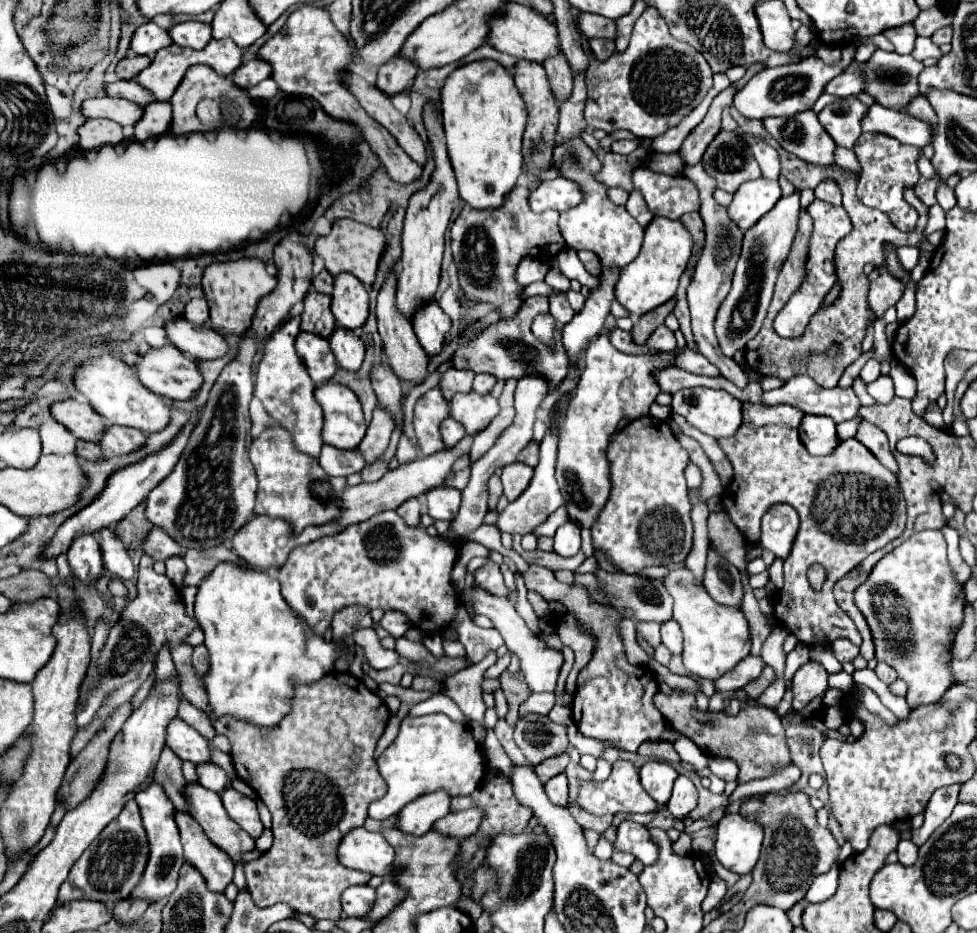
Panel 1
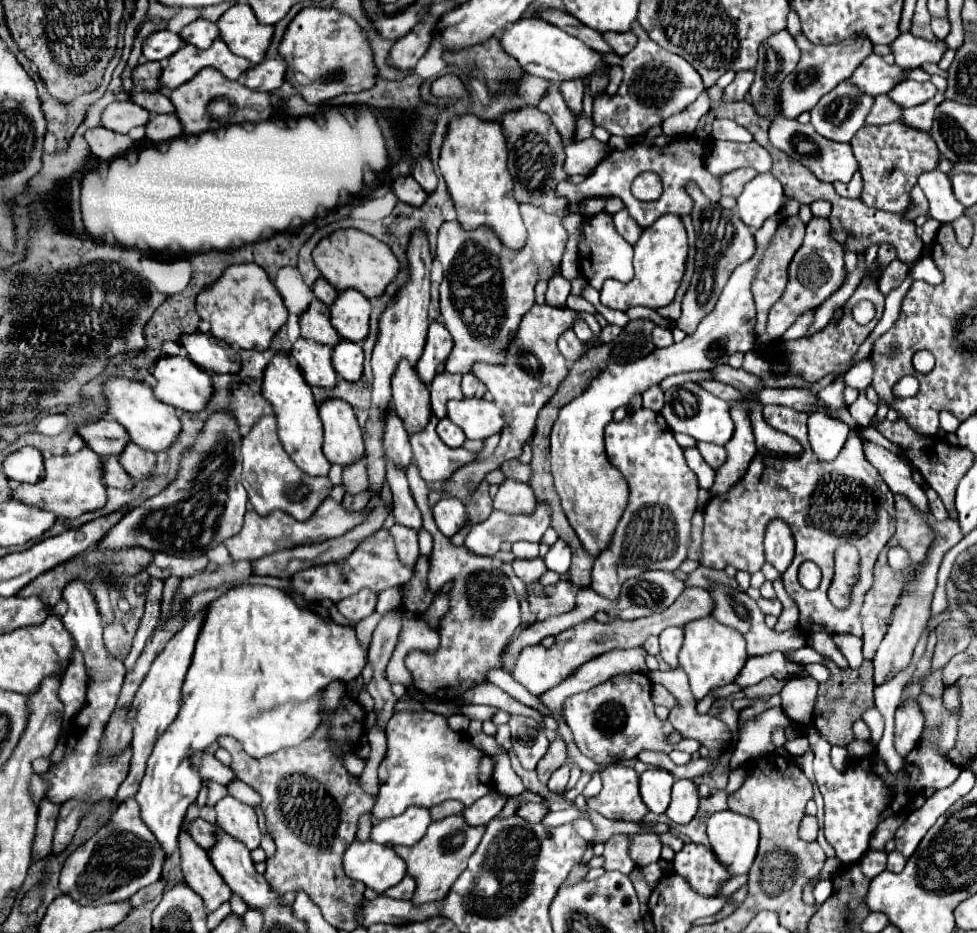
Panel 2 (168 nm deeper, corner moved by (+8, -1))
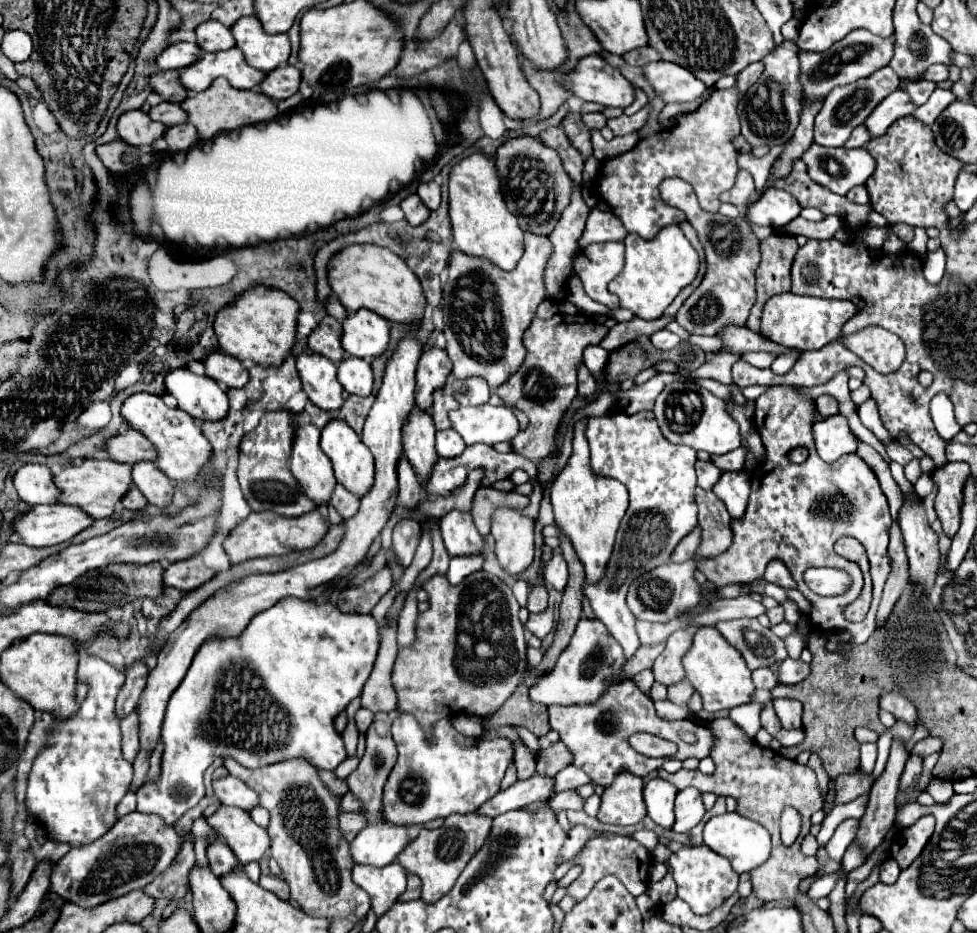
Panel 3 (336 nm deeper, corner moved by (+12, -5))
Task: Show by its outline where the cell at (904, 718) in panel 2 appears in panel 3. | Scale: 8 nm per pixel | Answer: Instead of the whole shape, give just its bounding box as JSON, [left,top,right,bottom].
[856,740,908,858]

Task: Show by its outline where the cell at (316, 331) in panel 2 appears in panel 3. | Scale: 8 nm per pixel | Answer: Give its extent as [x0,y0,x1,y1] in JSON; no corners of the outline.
[308,316,346,362]

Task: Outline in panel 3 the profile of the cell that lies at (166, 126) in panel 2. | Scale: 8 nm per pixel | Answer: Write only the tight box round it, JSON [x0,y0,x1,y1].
[164,124,200,152]

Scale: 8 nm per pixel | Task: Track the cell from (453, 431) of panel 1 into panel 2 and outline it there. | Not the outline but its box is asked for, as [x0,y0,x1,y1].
[438,418,464,448]

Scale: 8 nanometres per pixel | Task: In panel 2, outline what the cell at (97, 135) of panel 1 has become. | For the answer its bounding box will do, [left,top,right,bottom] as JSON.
[84,126,134,160]

